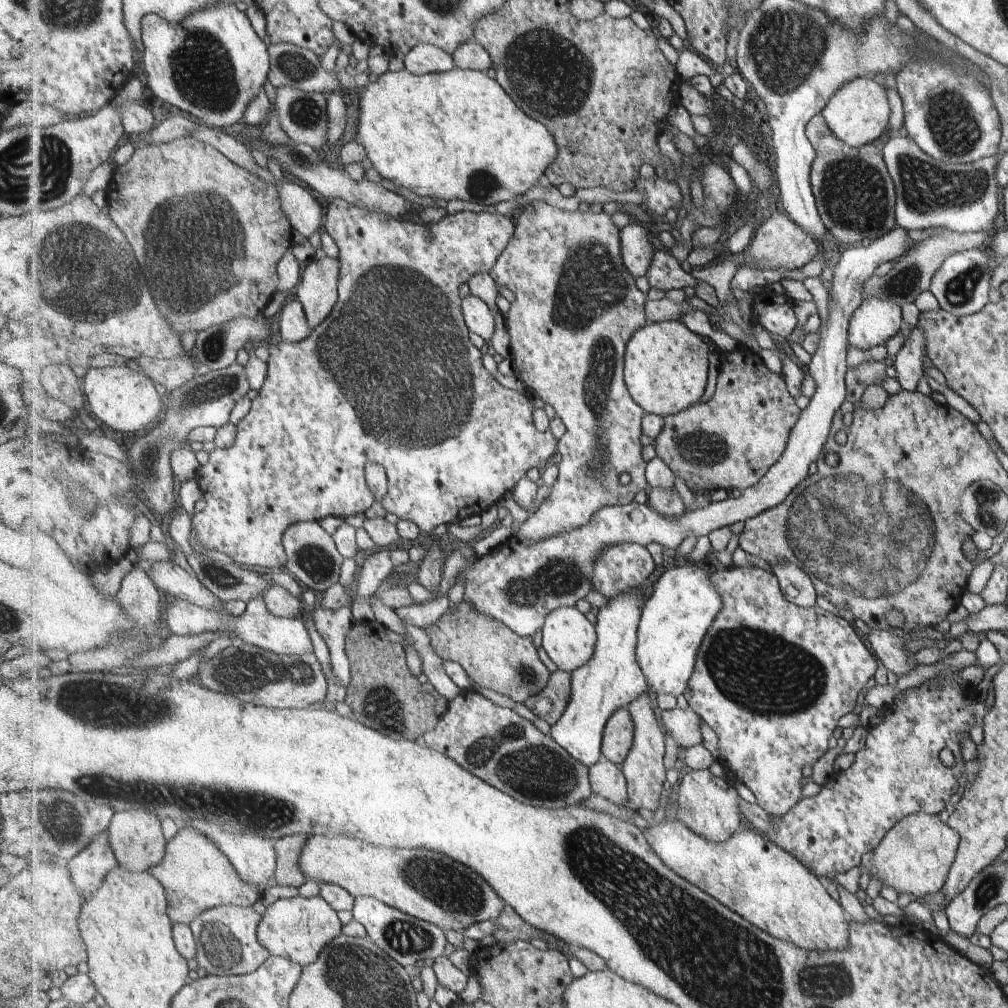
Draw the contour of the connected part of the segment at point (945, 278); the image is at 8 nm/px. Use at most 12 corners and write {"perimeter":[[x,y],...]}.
{"perimeter":[[947,255],[928,290],[953,316],[988,303],[987,256]]}

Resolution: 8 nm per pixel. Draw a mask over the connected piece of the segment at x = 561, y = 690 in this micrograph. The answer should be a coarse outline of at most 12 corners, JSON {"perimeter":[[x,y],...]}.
{"perimeter":[[556,670],[525,706],[549,725],[572,698],[572,673]]}

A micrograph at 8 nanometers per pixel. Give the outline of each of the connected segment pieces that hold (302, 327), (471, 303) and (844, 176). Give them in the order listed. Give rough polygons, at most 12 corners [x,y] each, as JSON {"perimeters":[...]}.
{"perimeters":[[[289,298],[280,313],[283,341],[312,334],[304,304]],[[470,294],[462,311],[470,331],[489,343],[496,331],[494,312]],[[819,113],[812,187],[835,239],[895,227],[893,182],[873,143],[838,137]]]}

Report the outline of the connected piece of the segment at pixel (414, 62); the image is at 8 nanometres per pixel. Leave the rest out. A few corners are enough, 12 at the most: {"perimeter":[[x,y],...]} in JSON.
{"perimeter":[[432,44],[416,46],[404,57],[414,75],[454,68],[450,54]]}

